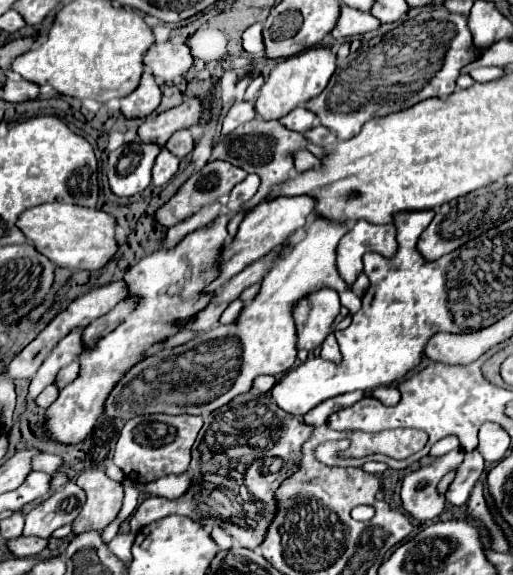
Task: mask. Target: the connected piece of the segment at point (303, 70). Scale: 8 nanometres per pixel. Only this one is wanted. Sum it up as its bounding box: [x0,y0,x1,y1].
[255,47,337,121]

